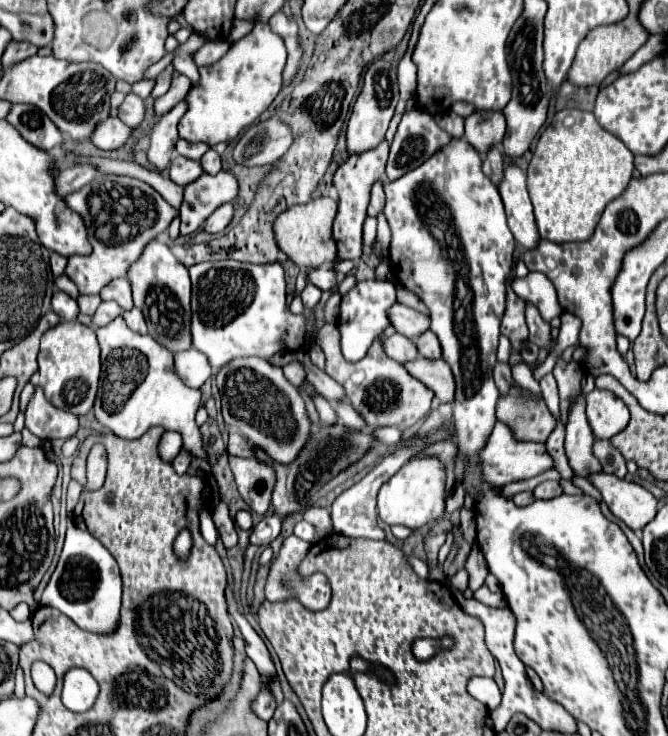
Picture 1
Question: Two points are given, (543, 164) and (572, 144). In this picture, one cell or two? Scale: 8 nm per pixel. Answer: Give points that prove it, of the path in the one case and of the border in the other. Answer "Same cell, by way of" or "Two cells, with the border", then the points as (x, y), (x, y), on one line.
Same cell, by way of (559, 156)

